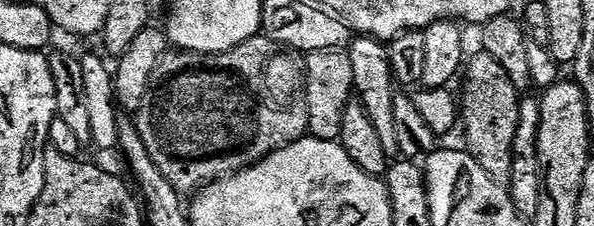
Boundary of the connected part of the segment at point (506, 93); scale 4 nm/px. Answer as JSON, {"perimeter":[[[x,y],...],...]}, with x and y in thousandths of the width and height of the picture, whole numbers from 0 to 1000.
{"perimeter":[[[811,226],[806,252],[790,257],[788,283],[781,305],[781,341],[785,323],[785,434],[774,447],[774,535],[781,558],[785,549],[785,606],[781,588],[781,624],[788,637],[790,673],[798,681],[798,699],[808,721],[808,739],[815,739],[815,757],[822,757],[822,774],[830,801],[843,801],[847,810],[860,796],[865,721],[865,619],[870,606],[872,562],[872,478],[875,451],[875,394],[862,367],[862,350],[848,314],[845,283],[835,261],[828,261],[825,239]]]}

